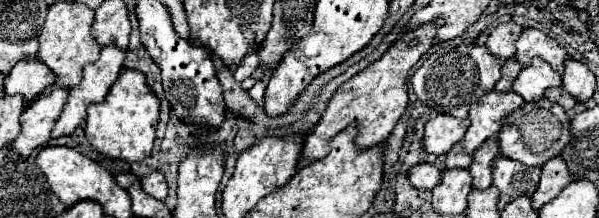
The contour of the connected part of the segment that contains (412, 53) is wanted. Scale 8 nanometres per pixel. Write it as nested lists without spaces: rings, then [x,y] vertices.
[[[426,23],[426,25],[420,25],[418,29],[402,35],[394,45],[390,45],[390,49],[378,61],[368,65],[364,71],[360,71],[346,83],[342,83],[336,89],[336,93],[332,95],[318,125],[306,137],[302,155],[310,161],[324,159],[324,155],[328,153],[328,141],[336,133],[346,129],[348,125],[356,127],[358,135],[356,135],[354,143],[360,149],[370,149],[370,147],[382,143],[386,139],[386,135],[390,135],[390,131],[394,129],[396,121],[402,117],[402,113],[408,105],[408,87],[406,87],[408,71],[434,45],[436,27],[438,27],[436,23]]]

